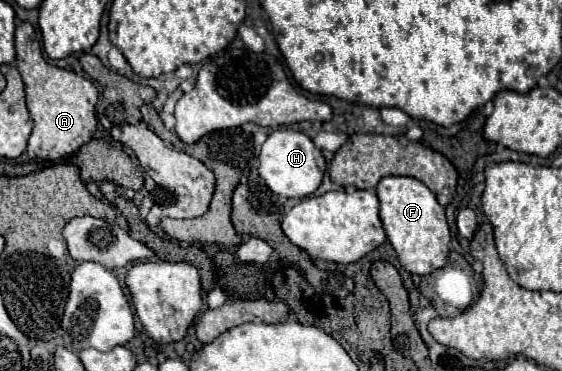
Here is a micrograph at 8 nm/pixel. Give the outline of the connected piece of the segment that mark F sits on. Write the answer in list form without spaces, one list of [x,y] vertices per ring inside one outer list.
[[[386,176],[378,182],[376,194],[380,198],[380,220],[402,268],[420,276],[442,268],[450,252],[450,228],[444,208],[438,204],[436,196],[426,188],[426,184],[410,176]]]

